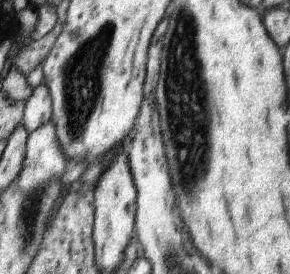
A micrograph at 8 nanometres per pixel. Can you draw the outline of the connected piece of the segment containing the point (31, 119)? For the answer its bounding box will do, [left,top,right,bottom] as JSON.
[22,82,51,133]

